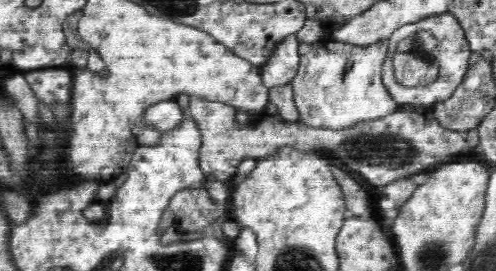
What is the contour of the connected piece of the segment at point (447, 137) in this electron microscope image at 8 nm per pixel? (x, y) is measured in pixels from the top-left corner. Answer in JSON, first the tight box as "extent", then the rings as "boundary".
{"extent":[186,96,467,188],"boundary":[[[190,96],[186,115],[195,120],[201,132],[198,160],[206,181],[225,182],[236,173],[241,160],[272,156],[279,149],[287,147],[299,152],[333,151],[333,155],[345,163],[345,169],[357,171],[367,183],[379,188],[422,173],[444,159],[452,159],[467,145],[463,139],[465,132],[444,129],[436,121],[432,106],[398,106],[394,113],[386,114],[383,118],[361,121],[347,129],[307,127],[300,122],[284,122],[278,116],[267,116],[255,123],[239,125],[236,123],[235,109],[231,106],[197,96]]]}

